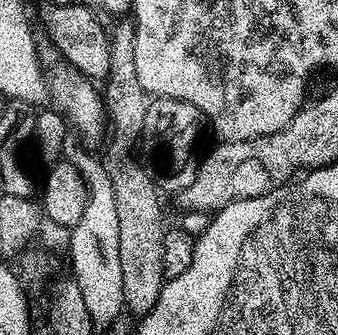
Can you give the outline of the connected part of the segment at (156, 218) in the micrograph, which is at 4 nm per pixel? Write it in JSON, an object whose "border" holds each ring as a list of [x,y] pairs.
{"border":[[[117,20],[108,31],[110,64],[109,73],[103,79],[103,101],[107,115],[107,143],[109,147],[103,153],[103,161],[107,177],[111,180],[111,188],[115,191],[115,209],[119,219],[119,265],[123,268],[123,300],[128,313],[144,316],[155,308],[155,300],[159,300],[159,292],[166,284],[163,272],[163,240],[167,233],[165,218],[161,215],[162,191],[159,189],[150,167],[137,159],[133,149],[138,149],[143,132],[143,120],[147,116],[150,99],[147,97],[143,84],[139,84],[139,75],[135,72],[135,26],[129,20]]]}

